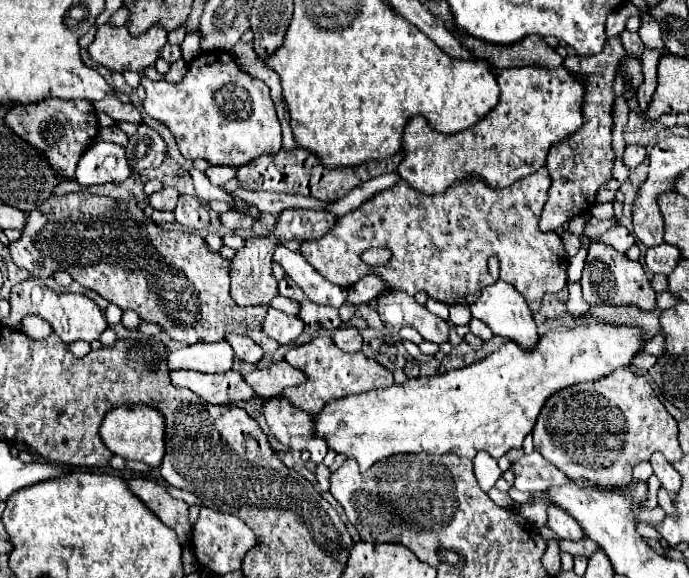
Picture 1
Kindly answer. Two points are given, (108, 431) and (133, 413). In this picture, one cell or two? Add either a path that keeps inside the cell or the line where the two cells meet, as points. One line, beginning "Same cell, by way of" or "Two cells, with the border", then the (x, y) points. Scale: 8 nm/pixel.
Same cell, by way of (123, 425)

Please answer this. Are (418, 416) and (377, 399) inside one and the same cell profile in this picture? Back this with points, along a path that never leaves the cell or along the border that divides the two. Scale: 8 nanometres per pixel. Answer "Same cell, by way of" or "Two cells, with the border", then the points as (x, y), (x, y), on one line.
Same cell, by way of (396, 415)

